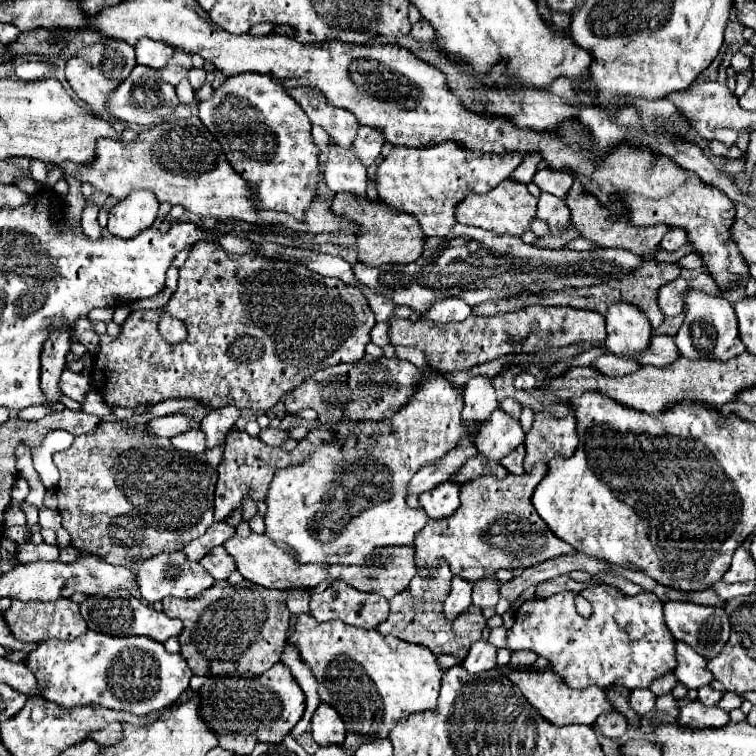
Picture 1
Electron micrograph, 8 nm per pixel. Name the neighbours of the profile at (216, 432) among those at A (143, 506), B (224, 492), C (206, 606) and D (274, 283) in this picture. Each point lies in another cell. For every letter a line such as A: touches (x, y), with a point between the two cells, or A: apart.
A: touches (214, 446)
B: touches (227, 433)
C: apart
D: touches (227, 405)

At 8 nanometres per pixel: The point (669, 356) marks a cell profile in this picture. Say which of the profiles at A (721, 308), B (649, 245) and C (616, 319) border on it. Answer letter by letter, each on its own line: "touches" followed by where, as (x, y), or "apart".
A: touches (676, 346)
B: apart
C: touches (649, 345)

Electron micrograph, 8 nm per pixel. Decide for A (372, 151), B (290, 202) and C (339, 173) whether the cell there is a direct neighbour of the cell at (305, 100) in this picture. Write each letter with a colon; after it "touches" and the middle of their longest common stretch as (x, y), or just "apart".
A: touches (355, 135)
B: touches (300, 107)
C: touches (339, 147)

